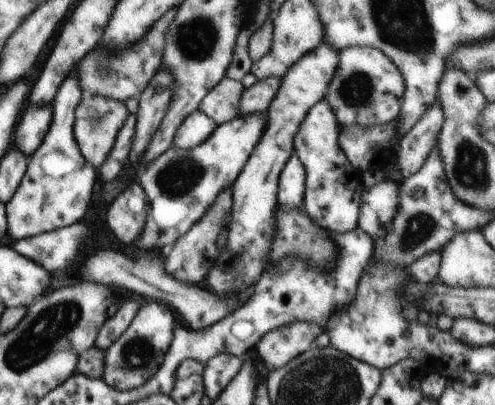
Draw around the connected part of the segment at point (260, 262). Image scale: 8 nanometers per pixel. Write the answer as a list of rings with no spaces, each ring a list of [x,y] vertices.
[[[322,42],[317,48],[304,54],[288,71],[280,78],[281,84],[278,92],[271,101],[267,114],[267,126],[263,128],[263,134],[245,163],[235,188],[232,190],[233,206],[231,222],[229,222],[229,236],[227,244],[221,254],[221,262],[229,260],[233,262],[233,254],[239,266],[233,270],[211,270],[207,274],[207,286],[211,292],[219,298],[229,298],[231,294],[245,292],[253,286],[253,280],[261,276],[269,264],[267,252],[271,246],[271,240],[275,236],[275,210],[278,200],[278,178],[289,157],[294,153],[293,139],[299,132],[299,126],[305,116],[309,114],[312,106],[321,102],[327,96],[327,88],[335,76],[335,70],[339,68],[339,50],[331,44]]]

